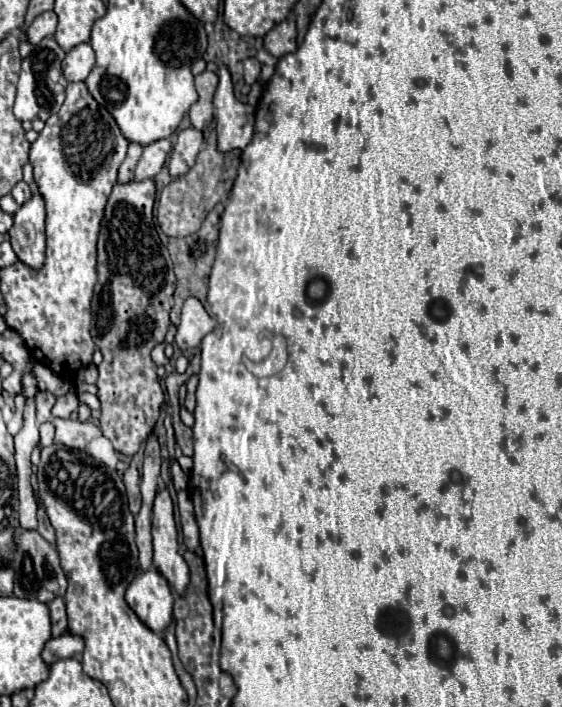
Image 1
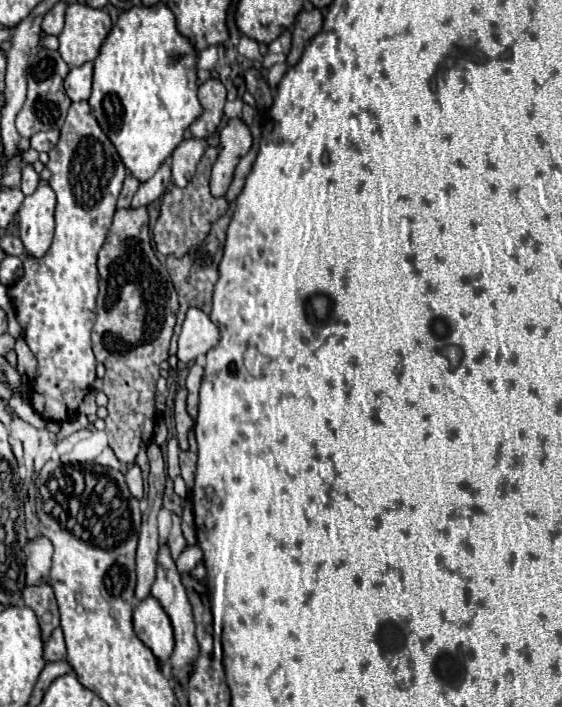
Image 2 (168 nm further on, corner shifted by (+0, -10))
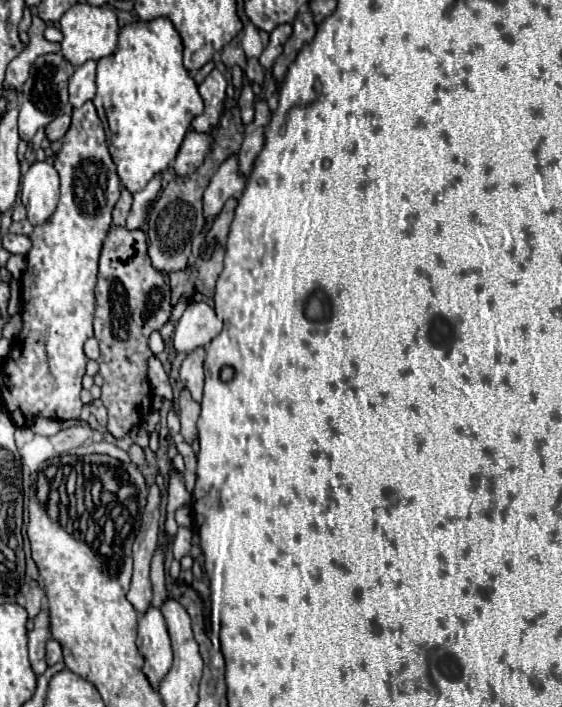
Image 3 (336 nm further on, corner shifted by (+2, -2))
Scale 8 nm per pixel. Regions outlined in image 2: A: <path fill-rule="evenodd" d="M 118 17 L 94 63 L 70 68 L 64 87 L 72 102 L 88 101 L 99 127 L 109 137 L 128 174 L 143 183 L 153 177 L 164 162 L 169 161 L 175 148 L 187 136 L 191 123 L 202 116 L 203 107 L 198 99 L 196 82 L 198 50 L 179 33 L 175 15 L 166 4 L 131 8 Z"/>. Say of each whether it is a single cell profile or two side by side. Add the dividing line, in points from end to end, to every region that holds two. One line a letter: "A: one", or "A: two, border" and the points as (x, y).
A: two, border (94, 63), (91, 92), (88, 100)

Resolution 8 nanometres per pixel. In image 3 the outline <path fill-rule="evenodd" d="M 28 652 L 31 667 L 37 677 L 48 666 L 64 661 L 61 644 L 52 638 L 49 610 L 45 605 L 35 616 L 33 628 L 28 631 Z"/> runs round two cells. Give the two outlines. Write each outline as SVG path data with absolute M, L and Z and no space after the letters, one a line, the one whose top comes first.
M44 605L33 620L33 628L28 631L29 660L37 677L43 674L48 667L46 663L46 644L51 638L49 610Z
M51 638L46 644L46 663L48 666L51 666L60 661L64 661L61 644L54 638Z

